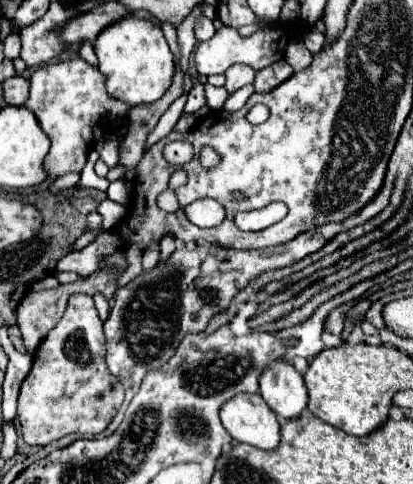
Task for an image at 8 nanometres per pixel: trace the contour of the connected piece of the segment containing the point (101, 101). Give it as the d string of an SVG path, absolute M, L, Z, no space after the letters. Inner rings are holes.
M72 55L58 65L46 65L32 73L30 77L30 97L26 107L36 115L42 131L52 141L50 153L44 159L44 171L50 179L62 177L66 173L80 173L94 151L94 127L108 125L114 119L126 119L130 105L114 101L106 93L106 77L100 69L86 63L80 55Z

